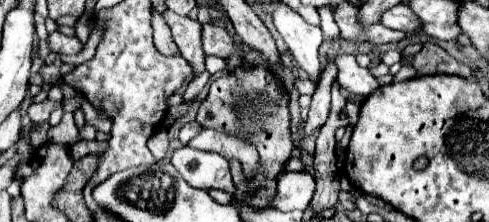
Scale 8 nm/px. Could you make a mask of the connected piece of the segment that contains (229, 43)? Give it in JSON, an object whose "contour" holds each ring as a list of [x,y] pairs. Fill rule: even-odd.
{"contour":[[[204,24],[202,26],[202,48],[206,52],[206,56],[220,56],[220,58],[228,58],[236,44],[232,34],[228,34],[224,28],[216,26],[216,24]]]}

